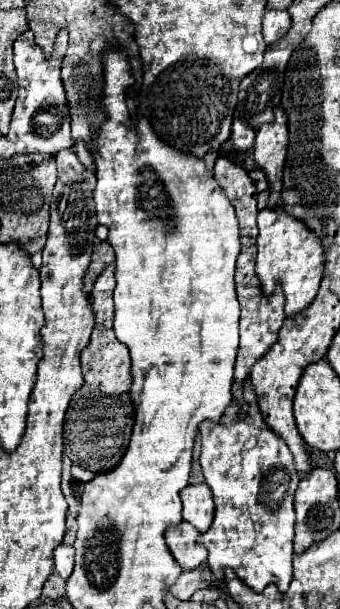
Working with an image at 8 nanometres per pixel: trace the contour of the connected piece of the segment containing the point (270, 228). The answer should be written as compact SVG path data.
M260 210L258 214L258 258L256 258L256 274L262 286L280 284L286 296L286 316L298 314L304 310L316 296L322 270L324 270L324 246L300 218L292 218L282 210Z

